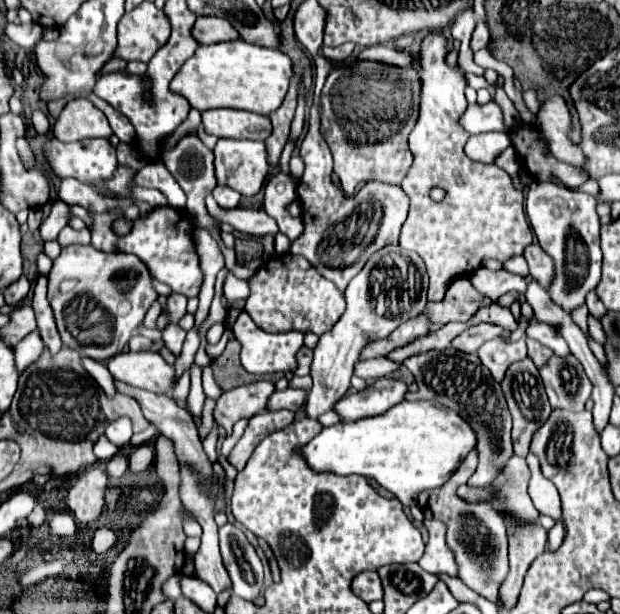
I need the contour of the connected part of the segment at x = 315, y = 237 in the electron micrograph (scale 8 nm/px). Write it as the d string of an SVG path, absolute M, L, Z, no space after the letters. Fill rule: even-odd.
M321 54L313 56L313 60L315 60L315 104L311 106L309 132L299 146L301 158L305 160L305 172L297 188L303 208L305 230L297 240L291 242L291 252L303 254L323 278L331 280L341 292L345 292L351 278L363 270L365 262L375 252L397 242L399 230L407 218L409 198L403 194L401 186L379 184L379 182L365 184L353 196L345 196L341 188L333 186L331 182L333 158L329 146L323 142L319 134L319 106L317 106L319 92L323 88L327 74L333 68L333 62L329 62Z

